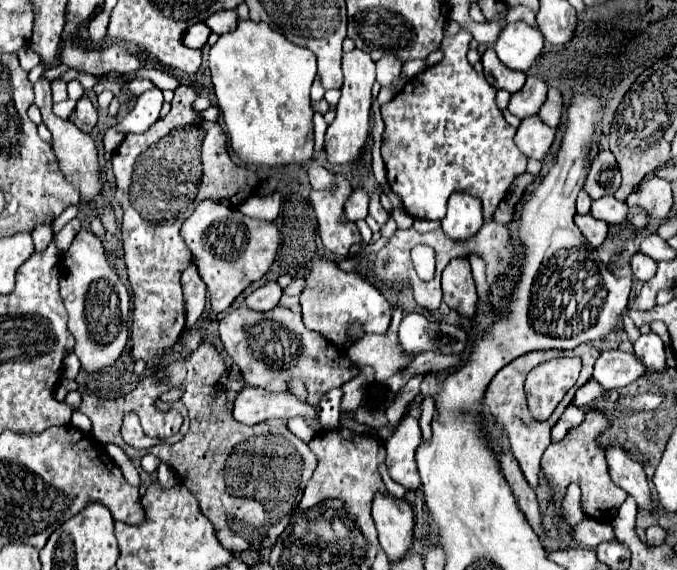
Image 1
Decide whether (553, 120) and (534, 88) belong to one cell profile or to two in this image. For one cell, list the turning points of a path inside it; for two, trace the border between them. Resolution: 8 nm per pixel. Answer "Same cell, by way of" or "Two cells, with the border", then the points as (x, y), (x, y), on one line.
Two cells, with the border (538, 115), (541, 106), (544, 104), (545, 98), (547, 97), (548, 88)

